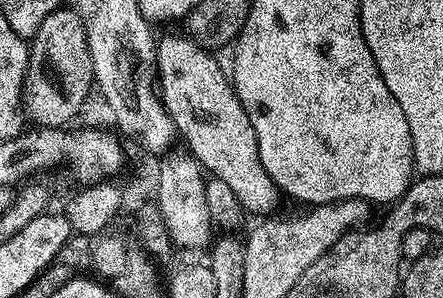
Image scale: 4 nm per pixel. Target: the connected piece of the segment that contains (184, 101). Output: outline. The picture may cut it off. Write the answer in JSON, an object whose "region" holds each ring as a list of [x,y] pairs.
{"region":[[[181,35],[182,37],[166,37],[157,42],[156,45],[156,85],[160,90],[160,96],[162,99],[163,105],[166,106],[166,110],[168,111],[168,115],[172,120],[174,120],[175,128],[177,132],[186,139],[187,145],[190,147],[189,152],[192,154],[195,161],[198,162],[199,166],[210,177],[219,177],[220,179],[224,179],[224,183],[228,183],[228,187],[232,187],[232,191],[236,195],[236,199],[239,203],[242,204],[243,210],[247,214],[250,213],[258,213],[257,215],[270,215],[275,212],[274,209],[278,205],[278,197],[280,198],[280,190],[275,183],[275,181],[268,175],[268,171],[264,171],[264,167],[260,163],[260,157],[258,155],[258,148],[256,147],[256,131],[252,131],[252,123],[248,119],[248,115],[246,114],[246,110],[243,109],[242,104],[240,103],[240,99],[238,98],[238,94],[234,91],[234,86],[232,84],[231,78],[228,76],[227,70],[226,73],[224,70],[218,66],[218,61],[213,52],[207,51],[202,48],[201,45],[195,43],[189,36]]]}

